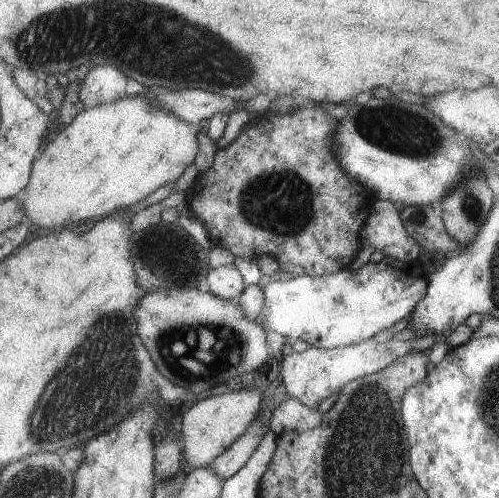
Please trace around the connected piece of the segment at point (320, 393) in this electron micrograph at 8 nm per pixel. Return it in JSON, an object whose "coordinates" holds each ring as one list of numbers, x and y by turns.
{"coordinates":[[395,337,384,342,375,342,373,338,360,344,338,346,337,348,317,348,312,346,304,352,285,352,280,364,279,379,285,383,289,395,297,398,311,409,316,409,324,399,334,395,351,381,382,371,397,359,412,352,430,352,439,341,437,337,423,337,418,340]]}

